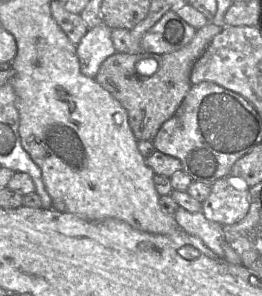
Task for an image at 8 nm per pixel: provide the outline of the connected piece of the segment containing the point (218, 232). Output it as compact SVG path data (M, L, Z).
M180 206L173 216L180 229L201 239L219 257L225 257L222 225L208 220L202 212L192 213Z

